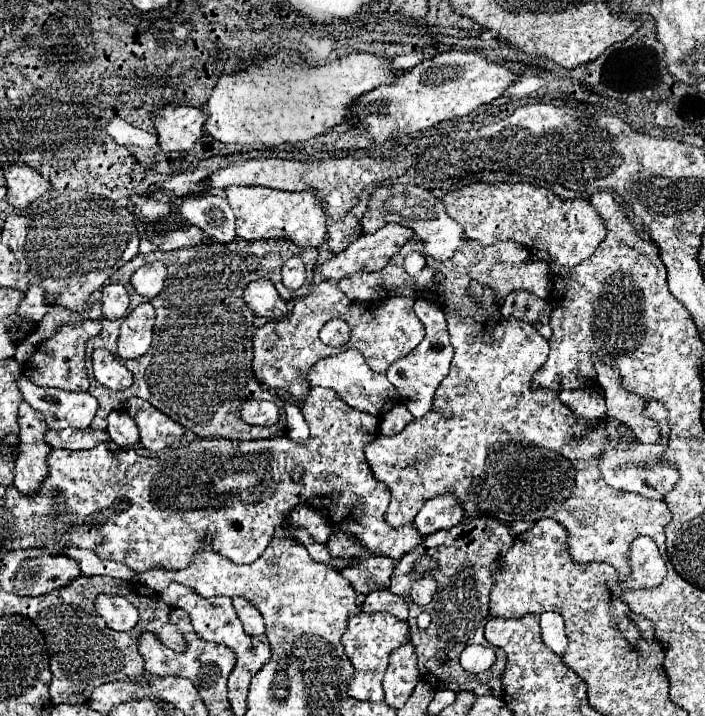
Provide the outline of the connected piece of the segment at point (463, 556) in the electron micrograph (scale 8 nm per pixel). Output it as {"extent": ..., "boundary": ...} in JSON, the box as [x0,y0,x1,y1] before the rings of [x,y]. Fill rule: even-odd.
{"extent":[390,518,514,698],"boundary":[[[474,518],[464,520],[462,524],[434,532],[432,536],[426,536],[420,546],[410,550],[400,558],[400,562],[394,566],[394,572],[390,576],[390,592],[402,596],[408,602],[410,626],[410,638],[416,646],[418,654],[418,670],[424,682],[428,682],[434,690],[452,690],[462,692],[470,690],[476,696],[492,694],[496,698],[502,698],[502,684],[500,676],[494,676],[492,672],[486,674],[470,674],[460,666],[460,654],[466,648],[466,644],[488,644],[484,638],[484,626],[488,620],[488,594],[492,590],[492,572],[496,572],[504,562],[504,552],[512,546],[514,536],[510,534],[510,526],[500,524],[494,518]],[[422,556],[432,556],[438,566],[432,570],[434,578],[440,582],[438,592],[434,594],[434,600],[428,606],[418,606],[410,599],[410,589],[414,582],[414,564]],[[420,612],[428,612],[432,616],[432,622],[426,630],[420,630],[416,626],[416,616]],[[438,652],[446,654],[446,660],[438,658]]]}

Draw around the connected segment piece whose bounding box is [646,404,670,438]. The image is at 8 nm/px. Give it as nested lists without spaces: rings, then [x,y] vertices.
[[[648,404],[648,406],[646,406],[646,416],[656,418],[656,420],[658,420],[658,424],[662,426],[662,430],[664,430],[664,436],[666,436],[666,438],[670,436],[670,428],[668,428],[668,414],[666,414],[664,404]]]

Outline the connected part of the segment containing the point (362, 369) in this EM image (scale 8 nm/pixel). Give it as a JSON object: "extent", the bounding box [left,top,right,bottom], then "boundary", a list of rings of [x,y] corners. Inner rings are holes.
{"extent":[306,348,398,416],"boundary":[[[348,348],[342,354],[336,356],[328,356],[318,360],[306,374],[306,380],[312,386],[324,386],[324,388],[332,388],[334,392],[338,392],[338,396],[352,408],[360,410],[360,412],[368,412],[372,416],[382,416],[386,414],[398,400],[398,392],[396,388],[390,384],[390,380],[386,378],[386,374],[376,374],[368,368],[366,360],[362,358],[362,354],[354,348]]]}

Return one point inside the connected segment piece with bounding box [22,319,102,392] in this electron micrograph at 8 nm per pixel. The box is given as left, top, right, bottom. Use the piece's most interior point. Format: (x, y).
(59, 362)

